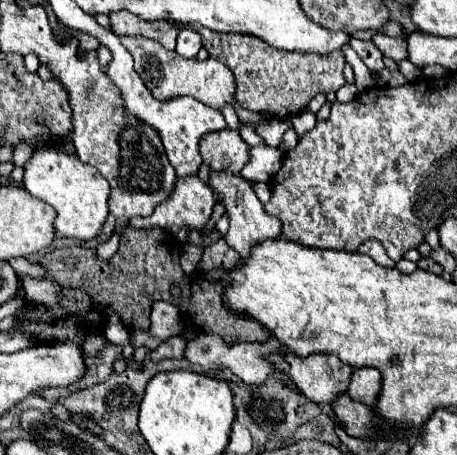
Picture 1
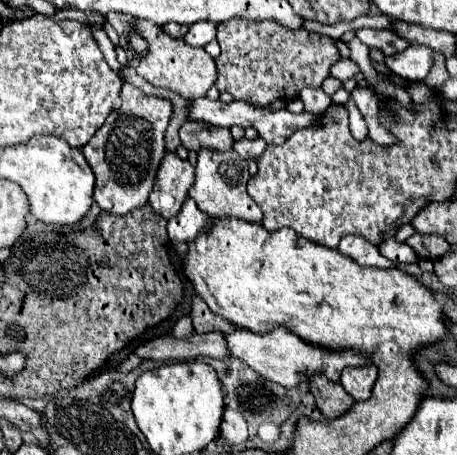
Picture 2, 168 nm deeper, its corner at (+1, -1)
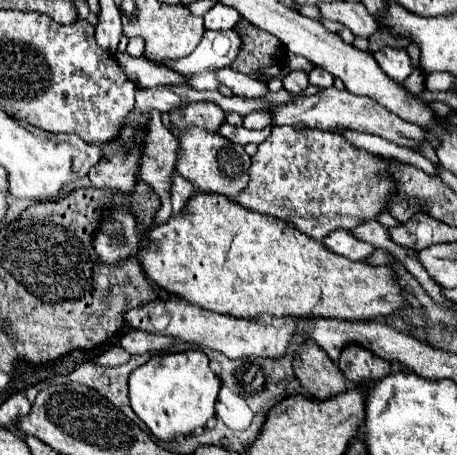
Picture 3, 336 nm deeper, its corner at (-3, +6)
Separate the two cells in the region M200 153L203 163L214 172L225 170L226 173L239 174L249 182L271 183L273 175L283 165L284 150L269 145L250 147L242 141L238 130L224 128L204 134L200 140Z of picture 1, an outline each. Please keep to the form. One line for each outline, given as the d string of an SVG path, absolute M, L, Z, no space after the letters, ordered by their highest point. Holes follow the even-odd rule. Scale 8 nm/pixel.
M231 128L216 130L213 133L204 134L200 140L200 153L203 163L205 163L214 172L225 170L226 173L239 174L248 164L250 156L250 146L247 145L238 132Z
M269 145L250 147L248 164L241 170L241 176L249 182L271 183L273 175L283 165L284 150Z

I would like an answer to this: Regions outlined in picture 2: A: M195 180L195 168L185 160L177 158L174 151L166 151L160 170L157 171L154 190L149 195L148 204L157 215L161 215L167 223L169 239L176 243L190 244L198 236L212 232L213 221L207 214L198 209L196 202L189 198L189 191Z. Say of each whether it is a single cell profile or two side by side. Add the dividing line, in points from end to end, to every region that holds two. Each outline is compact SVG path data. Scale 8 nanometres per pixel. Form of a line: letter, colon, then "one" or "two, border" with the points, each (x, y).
A: two, border (188, 197), (179, 212), (169, 220)

